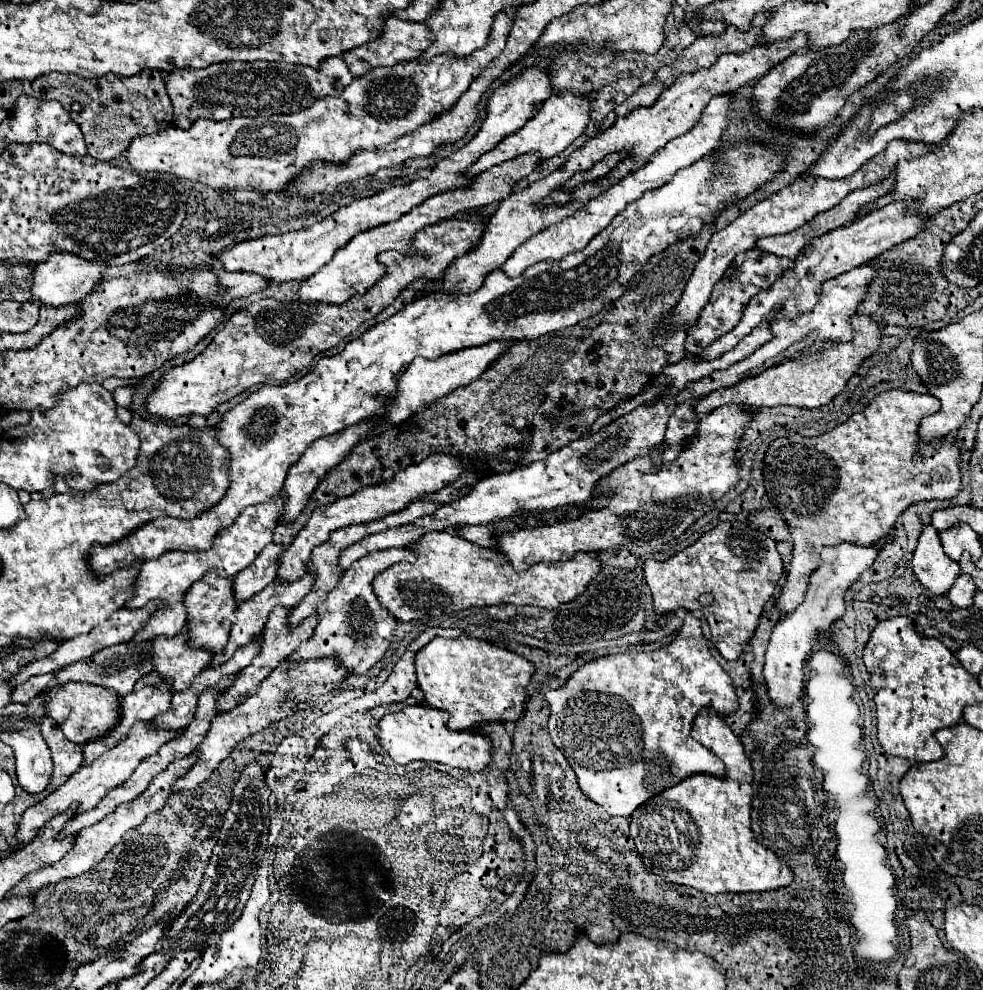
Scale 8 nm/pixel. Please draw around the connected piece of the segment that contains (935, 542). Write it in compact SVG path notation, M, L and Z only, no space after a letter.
M925 526L919 536L919 544L913 552L913 572L917 580L937 596L947 594L949 586L961 574L961 566L943 552L939 534L933 526Z

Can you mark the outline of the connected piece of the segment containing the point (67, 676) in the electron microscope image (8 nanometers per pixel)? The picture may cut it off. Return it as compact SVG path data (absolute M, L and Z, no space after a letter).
M149 642L145 646L123 646L115 644L109 648L103 648L101 652L93 654L93 658L85 658L73 666L65 666L63 670L57 672L57 682L87 682L87 684L97 684L107 690L113 690L121 696L129 694L133 690L133 684L151 672L153 666L149 666Z

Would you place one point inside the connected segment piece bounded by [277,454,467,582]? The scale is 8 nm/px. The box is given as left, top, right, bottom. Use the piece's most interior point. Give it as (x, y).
(437, 470)

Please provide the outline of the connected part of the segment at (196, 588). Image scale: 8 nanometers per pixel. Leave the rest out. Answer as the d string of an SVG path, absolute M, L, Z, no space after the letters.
M213 572L205 574L205 578L197 580L187 592L185 592L185 608L187 608L187 632L189 632L189 646L207 650L211 654L219 654L225 648L225 642L229 638L229 626L233 622L233 614L237 608L237 602L233 602L231 592L233 580L221 578Z

